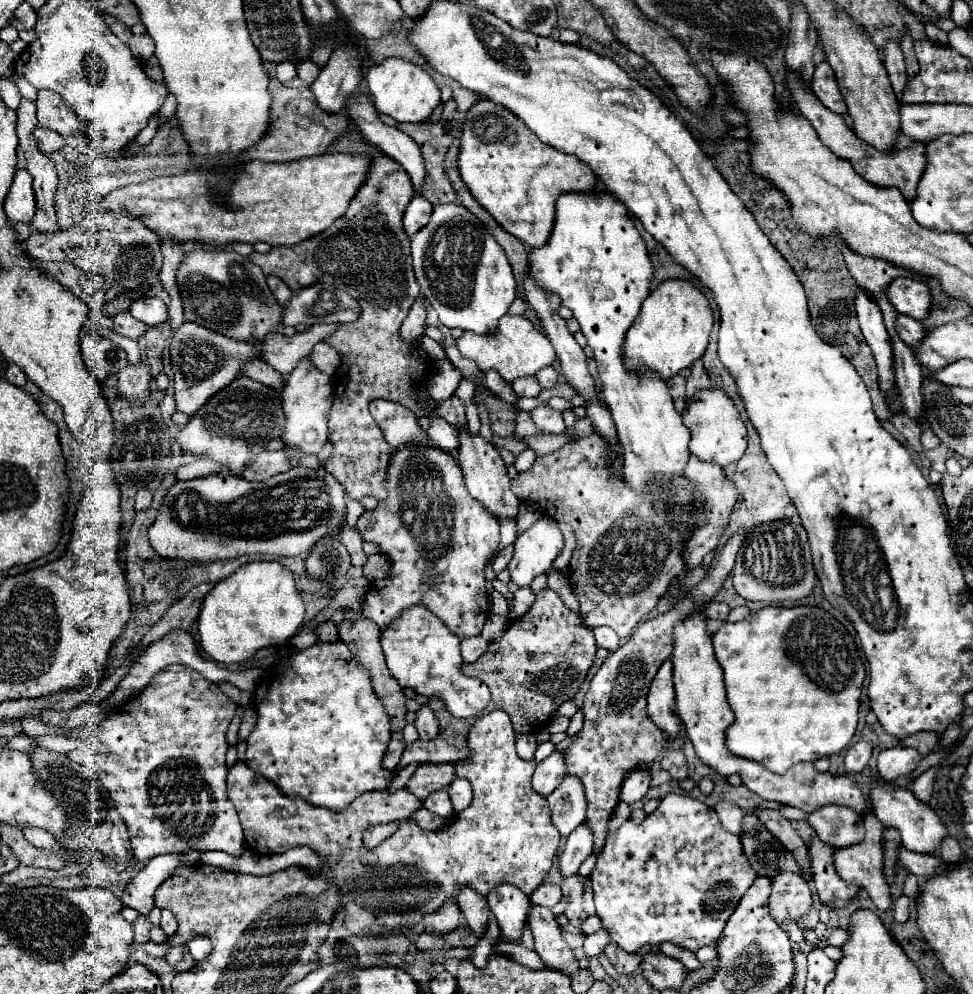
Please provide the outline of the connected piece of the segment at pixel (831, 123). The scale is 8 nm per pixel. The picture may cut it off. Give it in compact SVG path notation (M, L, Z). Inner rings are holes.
M787 68L785 72L785 86L791 92L795 106L801 110L801 114L811 122L811 126L815 128L815 132L819 134L819 140L839 158L845 158L853 164L855 172L861 174L867 182L875 184L875 186L895 186L901 190L901 194L911 202L913 200L913 192L917 188L917 180L921 178L921 172L925 168L925 144L917 142L913 148L909 150L899 150L899 152L879 152L877 148L865 144L847 124L845 118L831 112L829 108L825 108L817 96L811 92L811 88L801 80L801 76L797 76L797 72L791 72Z

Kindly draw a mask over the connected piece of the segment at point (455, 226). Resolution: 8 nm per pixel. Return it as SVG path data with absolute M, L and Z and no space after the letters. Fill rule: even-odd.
M463 204L433 206L429 224L411 236L411 256L421 294L429 300L439 314L441 324L447 328L489 334L497 328L499 318L507 314L511 302L517 298L513 268L505 252ZM477 244L481 250L473 252L471 248Z

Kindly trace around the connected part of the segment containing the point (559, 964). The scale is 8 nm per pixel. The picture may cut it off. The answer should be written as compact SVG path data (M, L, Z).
M531 904L527 926L531 928L531 934L535 938L535 952L541 956L547 968L563 970L569 976L573 976L579 970L577 958L573 956L571 948L563 942L561 926L557 924L557 918L549 908Z

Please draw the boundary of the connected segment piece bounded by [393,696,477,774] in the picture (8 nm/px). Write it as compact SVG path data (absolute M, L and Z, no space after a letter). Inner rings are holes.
M437 696L429 698L429 706L435 710L437 720L441 722L441 730L437 734L437 738L433 740L415 740L411 744L407 744L403 756L401 756L401 764L393 770L393 774L399 774L401 768L405 768L411 760L415 762L457 762L457 760L465 760L469 756L469 746L467 746L467 734L469 728L473 726L475 718L455 718L443 704L443 700L439 700Z

